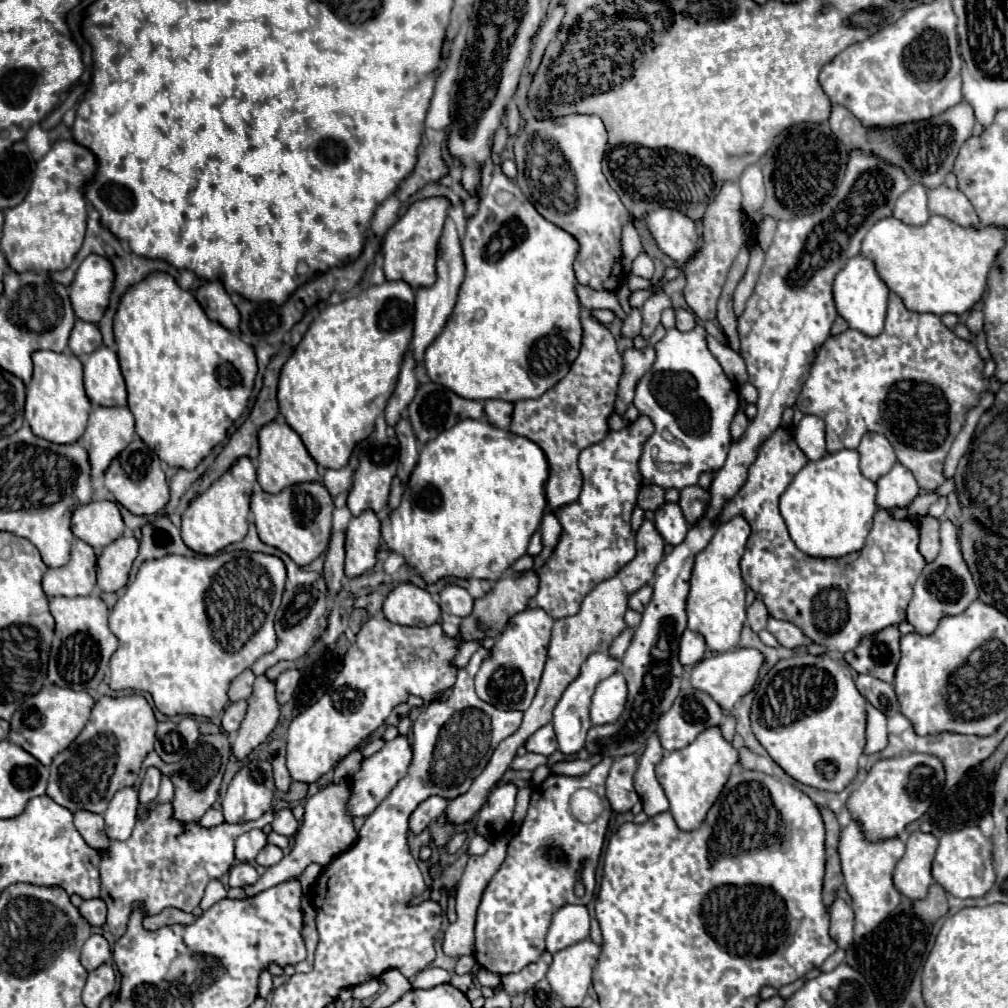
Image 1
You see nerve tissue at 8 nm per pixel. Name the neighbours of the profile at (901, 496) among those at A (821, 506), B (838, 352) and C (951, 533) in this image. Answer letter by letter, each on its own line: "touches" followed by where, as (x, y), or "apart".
A: touches (875, 495)
B: touches (912, 472)
C: apart

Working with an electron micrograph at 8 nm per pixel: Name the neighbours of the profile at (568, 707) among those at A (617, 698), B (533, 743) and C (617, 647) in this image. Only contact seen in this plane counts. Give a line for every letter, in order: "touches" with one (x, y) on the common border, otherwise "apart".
A: touches (593, 694)
B: touches (555, 735)
C: touches (610, 657)

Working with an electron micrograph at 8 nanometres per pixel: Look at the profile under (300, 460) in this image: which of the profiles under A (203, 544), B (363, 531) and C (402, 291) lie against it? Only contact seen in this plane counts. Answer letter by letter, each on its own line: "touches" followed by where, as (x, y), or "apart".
A: touches (256, 473)
B: apart
C: touches (303, 443)

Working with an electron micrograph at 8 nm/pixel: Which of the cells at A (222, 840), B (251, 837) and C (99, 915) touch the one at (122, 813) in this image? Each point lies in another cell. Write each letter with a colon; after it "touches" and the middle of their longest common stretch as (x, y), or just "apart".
A: touches (129, 836)
B: apart
C: apart

